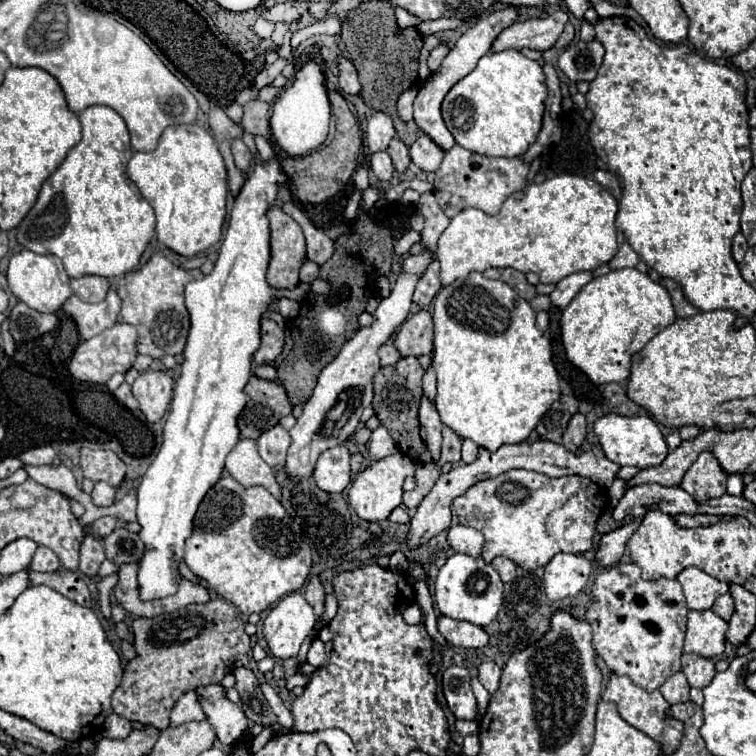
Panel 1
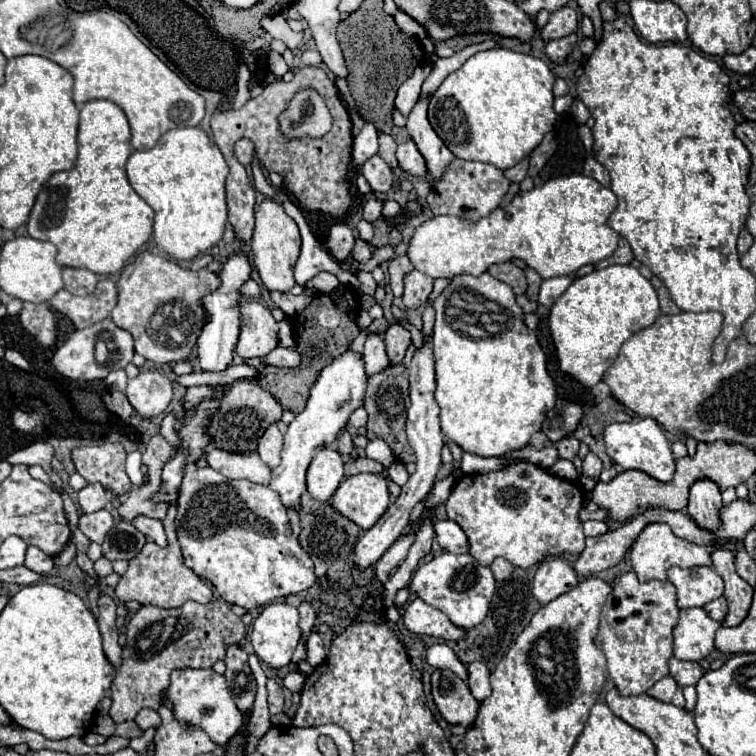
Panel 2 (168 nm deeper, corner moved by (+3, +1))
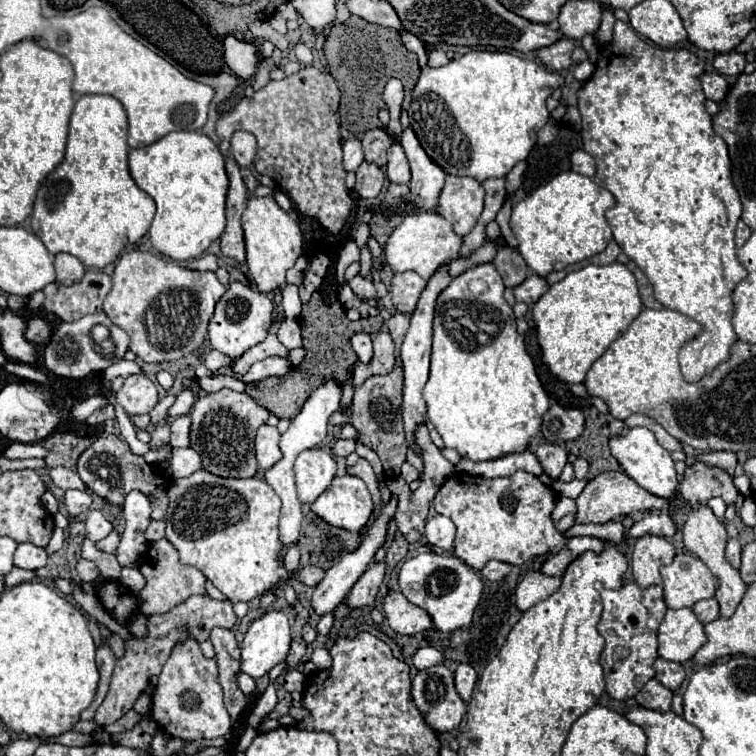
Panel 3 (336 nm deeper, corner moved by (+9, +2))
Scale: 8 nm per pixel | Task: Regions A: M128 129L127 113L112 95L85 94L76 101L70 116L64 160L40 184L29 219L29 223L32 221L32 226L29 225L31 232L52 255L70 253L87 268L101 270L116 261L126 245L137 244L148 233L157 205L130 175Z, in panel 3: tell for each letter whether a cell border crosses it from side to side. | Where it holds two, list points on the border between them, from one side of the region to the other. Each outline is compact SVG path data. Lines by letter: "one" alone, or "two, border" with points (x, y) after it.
A: one

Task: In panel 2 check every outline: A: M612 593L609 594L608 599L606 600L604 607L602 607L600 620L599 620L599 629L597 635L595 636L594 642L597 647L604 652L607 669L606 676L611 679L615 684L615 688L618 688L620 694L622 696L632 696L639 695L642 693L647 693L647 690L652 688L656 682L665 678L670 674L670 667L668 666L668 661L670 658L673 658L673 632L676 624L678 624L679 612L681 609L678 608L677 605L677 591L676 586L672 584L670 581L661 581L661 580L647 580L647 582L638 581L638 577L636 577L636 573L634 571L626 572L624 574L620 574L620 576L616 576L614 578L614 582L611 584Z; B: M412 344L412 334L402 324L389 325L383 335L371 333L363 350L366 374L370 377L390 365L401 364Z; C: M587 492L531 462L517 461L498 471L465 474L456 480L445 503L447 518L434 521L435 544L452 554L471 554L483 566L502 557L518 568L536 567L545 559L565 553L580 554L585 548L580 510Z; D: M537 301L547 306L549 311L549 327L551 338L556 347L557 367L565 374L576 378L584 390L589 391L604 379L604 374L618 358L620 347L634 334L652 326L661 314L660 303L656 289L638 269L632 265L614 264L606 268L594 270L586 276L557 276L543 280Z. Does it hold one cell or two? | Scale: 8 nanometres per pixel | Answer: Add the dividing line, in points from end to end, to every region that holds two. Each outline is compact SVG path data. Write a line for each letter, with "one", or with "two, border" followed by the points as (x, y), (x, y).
A: one
B: two, border (383, 335), (385, 351), (391, 364)
C: two, border (446, 518), (452, 519), (461, 528), (467, 537), (469, 552)
D: two, border (574, 277), (562, 293), (550, 309)

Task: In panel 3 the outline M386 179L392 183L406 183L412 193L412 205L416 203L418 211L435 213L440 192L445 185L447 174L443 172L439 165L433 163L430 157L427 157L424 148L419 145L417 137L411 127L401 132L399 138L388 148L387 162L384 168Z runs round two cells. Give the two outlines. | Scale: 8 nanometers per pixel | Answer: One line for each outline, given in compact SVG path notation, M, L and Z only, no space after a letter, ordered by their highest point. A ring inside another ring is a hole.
M411 127L401 132L398 140L406 152L411 171L407 185L412 193L412 205L416 203L418 211L435 213L447 174L427 157Z
M398 139L388 148L384 172L386 179L392 183L407 184L410 182L411 171L406 158L406 152L404 152L402 145L399 145Z

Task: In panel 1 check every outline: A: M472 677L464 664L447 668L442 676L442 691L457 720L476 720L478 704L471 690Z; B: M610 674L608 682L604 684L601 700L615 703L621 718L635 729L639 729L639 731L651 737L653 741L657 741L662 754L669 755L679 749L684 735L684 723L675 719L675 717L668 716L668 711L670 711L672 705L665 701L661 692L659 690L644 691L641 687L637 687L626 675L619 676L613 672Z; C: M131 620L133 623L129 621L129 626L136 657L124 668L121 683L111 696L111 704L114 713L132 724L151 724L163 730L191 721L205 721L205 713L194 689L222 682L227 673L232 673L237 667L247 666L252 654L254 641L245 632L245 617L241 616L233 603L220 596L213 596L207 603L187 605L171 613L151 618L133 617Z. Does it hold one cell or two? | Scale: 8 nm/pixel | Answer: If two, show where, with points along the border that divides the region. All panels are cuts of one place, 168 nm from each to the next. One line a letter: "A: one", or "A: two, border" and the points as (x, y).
A: one
B: one
C: two, border (193, 691), (188, 690), (175, 701), (169, 713), (170, 725)

